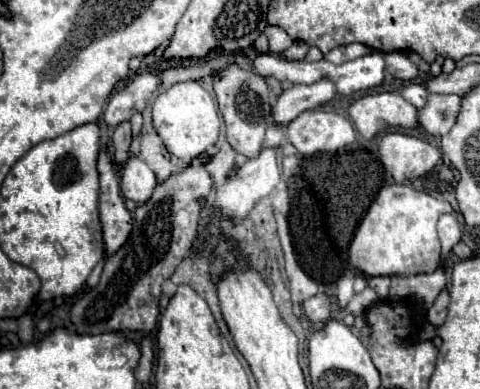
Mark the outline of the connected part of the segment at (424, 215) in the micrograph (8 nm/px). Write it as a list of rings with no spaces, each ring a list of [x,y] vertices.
[[[411,182],[382,186],[350,243],[350,263],[369,277],[410,277],[436,271],[440,263],[436,223],[444,213],[452,213],[450,203],[416,190]]]

